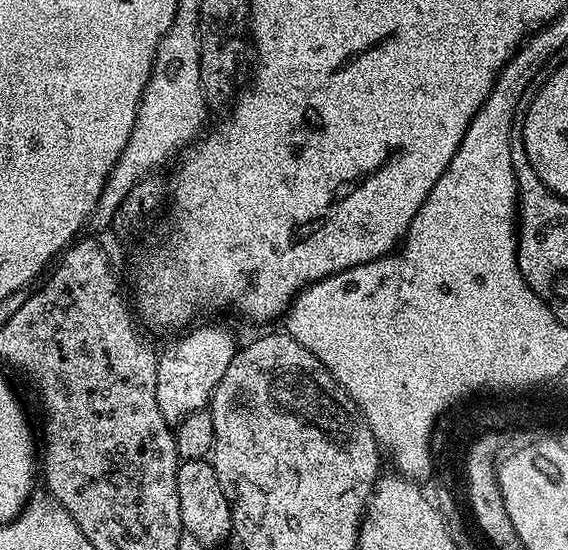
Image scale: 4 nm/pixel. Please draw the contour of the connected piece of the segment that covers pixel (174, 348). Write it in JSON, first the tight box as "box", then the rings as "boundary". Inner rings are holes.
{"box":[158,324,238,426],"boundary":[[[199,324],[180,334],[185,336],[178,337],[158,356],[158,408],[162,410],[162,418],[173,426],[211,405],[214,390],[222,382],[222,374],[226,374],[226,366],[230,366],[238,347],[235,334],[226,325]]]}

